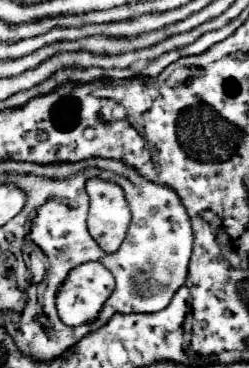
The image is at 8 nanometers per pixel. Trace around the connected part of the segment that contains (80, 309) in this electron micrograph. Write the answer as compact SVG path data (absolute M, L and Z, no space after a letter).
M84 262L76 266L74 270L68 272L64 284L56 292L56 310L60 320L68 326L80 326L96 320L102 304L112 294L112 288L114 288L114 278L100 262Z

